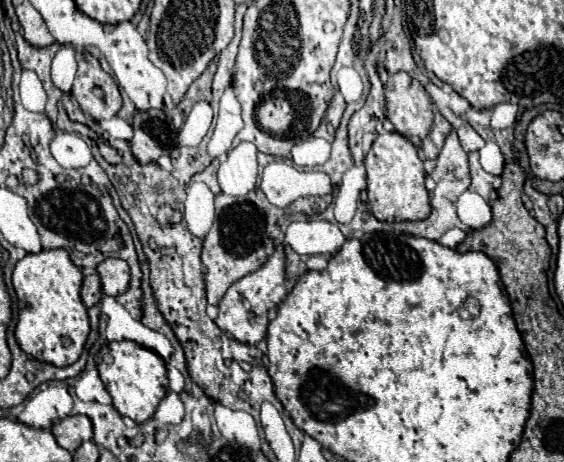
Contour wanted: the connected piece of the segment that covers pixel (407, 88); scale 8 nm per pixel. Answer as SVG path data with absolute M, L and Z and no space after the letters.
M396 72L388 78L384 94L386 116L396 132L424 140L432 128L432 100L424 86L406 72Z

